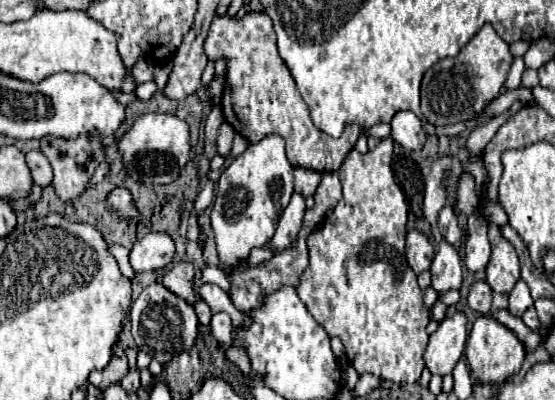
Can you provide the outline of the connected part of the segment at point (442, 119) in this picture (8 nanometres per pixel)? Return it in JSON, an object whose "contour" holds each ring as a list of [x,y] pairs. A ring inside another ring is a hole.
{"contour":[[[488,23],[484,25],[474,39],[454,57],[452,69],[446,69],[446,73],[440,73],[440,63],[436,63],[432,69],[428,69],[422,77],[420,87],[420,99],[422,99],[422,115],[428,123],[436,127],[468,121],[474,115],[478,115],[494,97],[498,97],[510,65],[514,57],[510,53],[508,43],[494,31],[494,27]]]}

